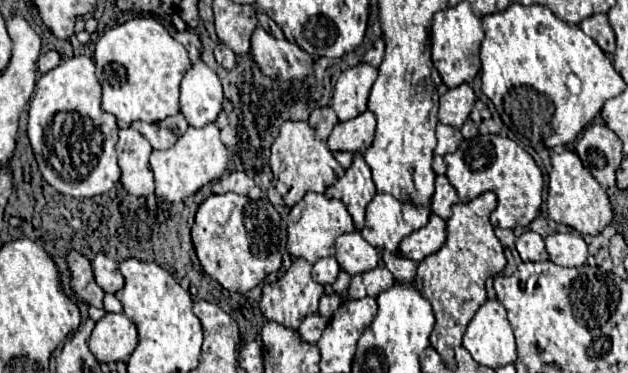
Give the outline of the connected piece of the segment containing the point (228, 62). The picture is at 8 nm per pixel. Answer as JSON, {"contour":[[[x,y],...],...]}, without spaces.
{"contour":[[[218,44],[218,46],[214,48],[214,56],[216,56],[216,62],[218,62],[222,68],[226,68],[226,70],[234,70],[234,68],[236,68],[236,56],[234,56],[234,52],[232,52],[228,46]]]}

